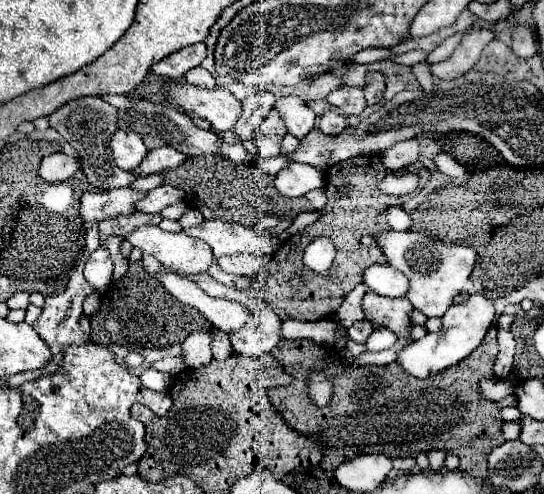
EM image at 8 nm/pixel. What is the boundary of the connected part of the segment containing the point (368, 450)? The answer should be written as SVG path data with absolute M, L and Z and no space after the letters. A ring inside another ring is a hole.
M492 328L468 358L450 366L444 374L436 374L436 378L412 378L400 370L398 362L386 366L350 366L334 348L318 346L314 340L280 340L272 356L290 376L290 384L270 388L268 396L290 428L320 446L324 470L334 470L342 460L356 458L358 454L406 458L418 452L444 450L458 454L464 466L470 464L470 474L480 472L480 478L484 478L488 472L488 454L494 446L504 444L500 410L516 406L514 394L500 402L486 400L480 394L482 380L496 380L492 370L496 354L496 328ZM310 370L324 370L334 384L334 396L326 408L314 406L306 394L306 374Z

